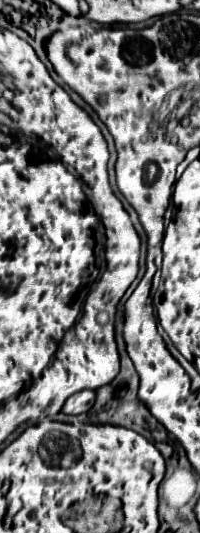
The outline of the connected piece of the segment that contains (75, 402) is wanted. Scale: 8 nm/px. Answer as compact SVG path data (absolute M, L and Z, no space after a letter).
M78 391L78 395L72 395L70 399L66 399L62 413L66 415L80 415L80 413L88 413L94 405L94 391Z

